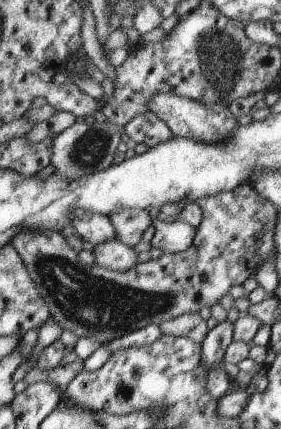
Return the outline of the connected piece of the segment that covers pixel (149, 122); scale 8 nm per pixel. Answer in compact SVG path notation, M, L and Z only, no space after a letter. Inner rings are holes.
M151 111L135 114L124 125L123 131L133 143L143 143L148 148L155 147L156 143L165 143L172 136L167 125Z

